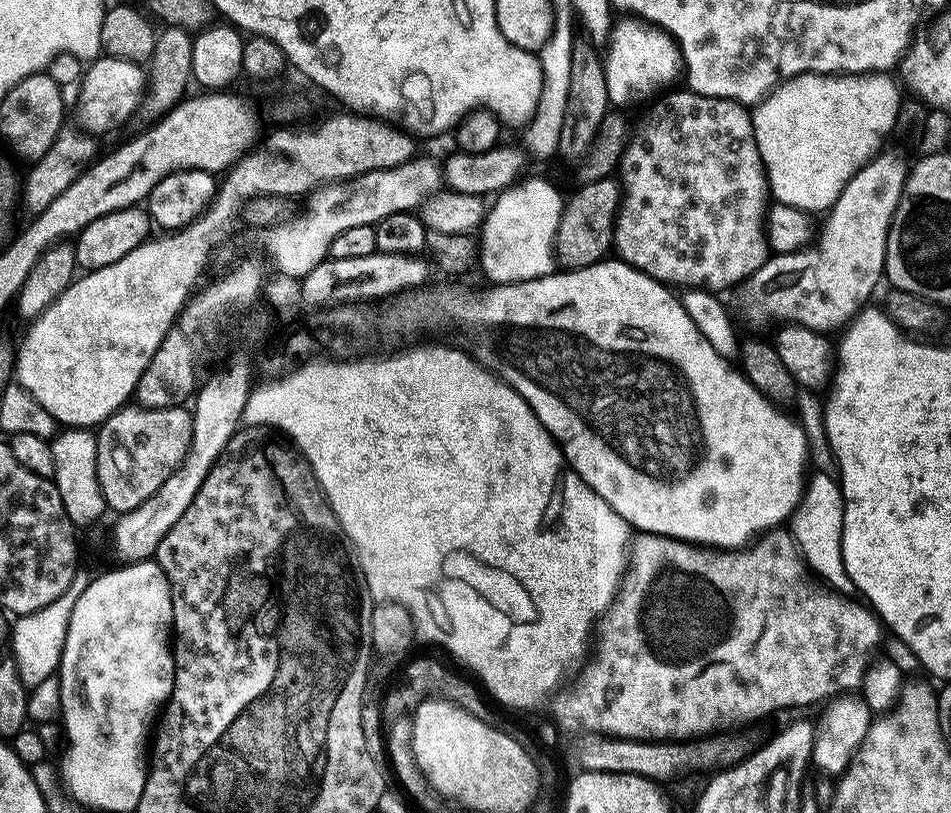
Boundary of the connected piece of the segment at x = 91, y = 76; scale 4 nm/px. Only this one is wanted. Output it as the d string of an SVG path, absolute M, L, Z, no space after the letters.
M101 55L87 65L79 85L80 91L80 120L85 129L101 134L107 128L116 128L124 124L136 108L141 107L146 95L146 72L141 65L133 60L119 60L113 56Z

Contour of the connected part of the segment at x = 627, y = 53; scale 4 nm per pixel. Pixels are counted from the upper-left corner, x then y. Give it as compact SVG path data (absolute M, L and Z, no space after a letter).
M624 18L613 27L609 39L608 56L604 58L604 73L607 80L608 101L617 109L628 110L638 102L651 101L678 74L681 75L683 57L680 49L663 29L646 25L634 18Z

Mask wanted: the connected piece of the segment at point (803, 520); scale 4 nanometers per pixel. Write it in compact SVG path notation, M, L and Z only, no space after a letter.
M820 472L807 481L804 494L790 517L790 531L805 565L816 571L832 590L852 588L852 580L842 558L842 526L844 525L844 496L839 483Z

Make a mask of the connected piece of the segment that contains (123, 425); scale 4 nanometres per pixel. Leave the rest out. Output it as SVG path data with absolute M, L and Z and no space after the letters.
M181 407L119 408L96 432L96 465L104 503L116 514L130 512L146 502L184 460L191 444L191 411Z

